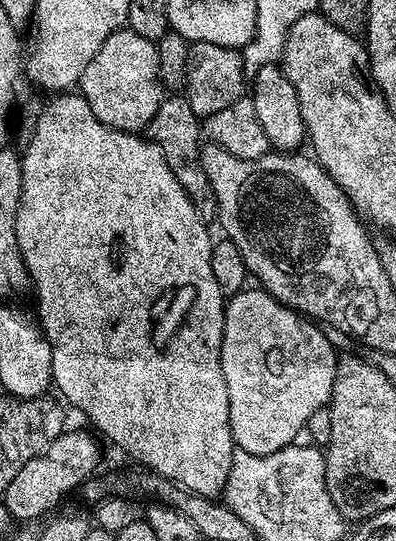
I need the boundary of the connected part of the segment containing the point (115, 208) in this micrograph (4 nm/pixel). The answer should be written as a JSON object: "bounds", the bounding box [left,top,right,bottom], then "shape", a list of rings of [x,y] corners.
{"bounds":[16,93,235,499],"shape":[[[58,93],[53,96],[54,99],[50,104],[43,106],[39,113],[39,117],[33,123],[32,130],[29,132],[30,140],[26,143],[26,152],[21,152],[22,160],[22,192],[20,193],[20,205],[16,213],[16,241],[18,248],[22,254],[22,259],[26,263],[26,268],[32,280],[33,294],[38,294],[38,315],[37,322],[40,324],[44,338],[50,342],[52,349],[52,373],[50,378],[53,386],[58,387],[58,391],[75,407],[78,411],[83,411],[88,418],[94,422],[93,430],[99,436],[107,435],[124,454],[130,459],[135,459],[139,468],[147,471],[155,471],[157,475],[168,477],[173,483],[178,483],[181,487],[187,487],[189,491],[194,491],[198,495],[203,495],[209,499],[221,496],[226,489],[228,481],[228,473],[232,469],[232,457],[235,453],[234,438],[230,432],[230,418],[228,417],[228,385],[224,381],[224,369],[220,361],[220,353],[222,352],[222,338],[224,337],[224,321],[226,320],[226,303],[220,285],[216,285],[216,276],[212,274],[212,249],[214,243],[210,239],[210,231],[207,220],[203,219],[198,211],[192,205],[192,201],[188,197],[188,193],[184,193],[184,189],[180,189],[180,181],[176,181],[176,177],[172,177],[172,169],[168,169],[168,161],[164,161],[164,153],[160,153],[160,149],[156,144],[150,142],[149,138],[143,137],[138,133],[129,131],[117,131],[108,125],[104,125],[96,117],[96,113],[92,113],[88,101],[80,93]]]}

